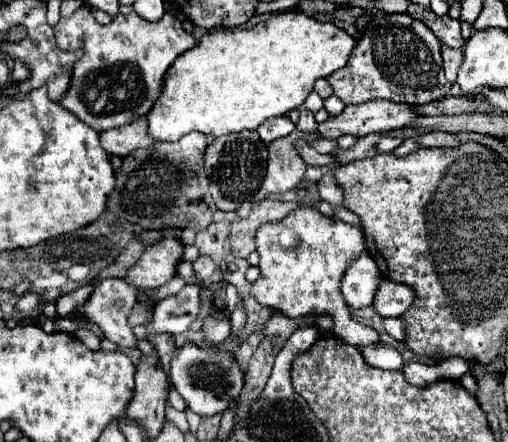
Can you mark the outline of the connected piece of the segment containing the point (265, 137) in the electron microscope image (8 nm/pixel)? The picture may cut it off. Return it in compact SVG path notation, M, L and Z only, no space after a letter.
M271 117L269 121L263 121L257 127L257 133L259 133L263 143L271 143L271 141L275 141L279 137L289 135L293 129L295 129L295 125L291 123L289 117Z

